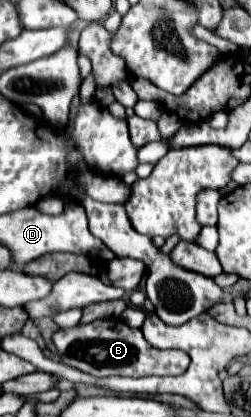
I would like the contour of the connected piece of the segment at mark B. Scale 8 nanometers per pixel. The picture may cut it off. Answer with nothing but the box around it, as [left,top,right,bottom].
[52,318,190,376]

